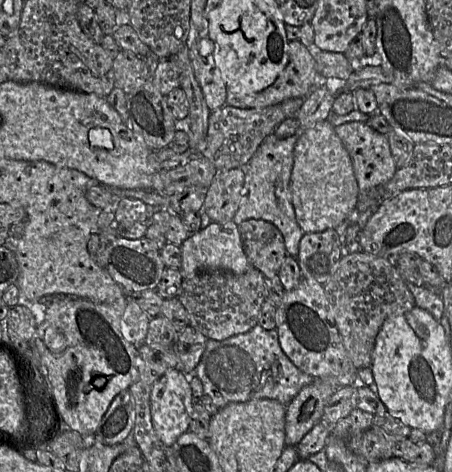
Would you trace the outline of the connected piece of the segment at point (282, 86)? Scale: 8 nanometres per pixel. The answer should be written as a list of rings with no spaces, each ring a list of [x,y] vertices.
[[[299,40],[290,41],[289,61],[275,82],[255,94],[227,92],[226,105],[236,108],[265,108],[292,98],[305,98],[318,81],[313,52]]]

